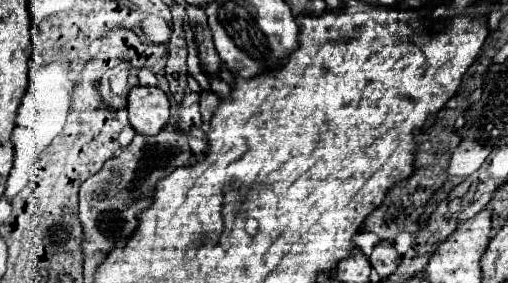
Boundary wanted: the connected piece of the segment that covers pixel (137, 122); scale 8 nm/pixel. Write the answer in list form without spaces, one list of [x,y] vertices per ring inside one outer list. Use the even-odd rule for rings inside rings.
[[[135,86],[127,100],[129,124],[137,134],[159,134],[169,120],[169,98],[157,86]]]

